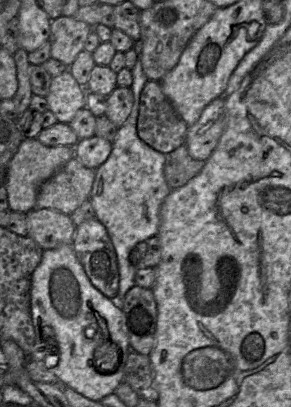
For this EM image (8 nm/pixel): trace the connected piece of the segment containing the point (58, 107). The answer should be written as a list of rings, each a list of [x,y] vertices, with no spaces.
[[[67,69],[52,77],[46,99],[57,120],[69,124],[76,113],[86,107],[86,88]]]

